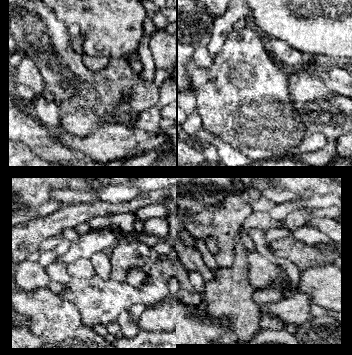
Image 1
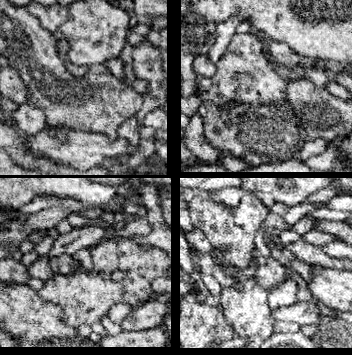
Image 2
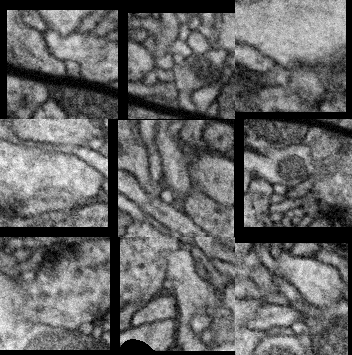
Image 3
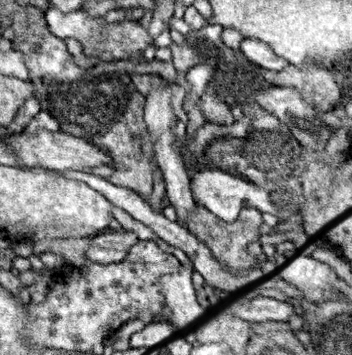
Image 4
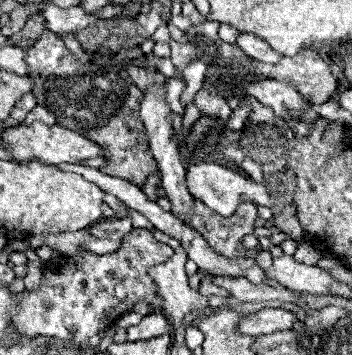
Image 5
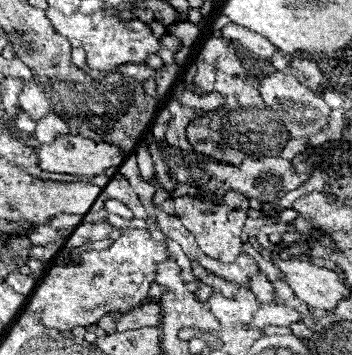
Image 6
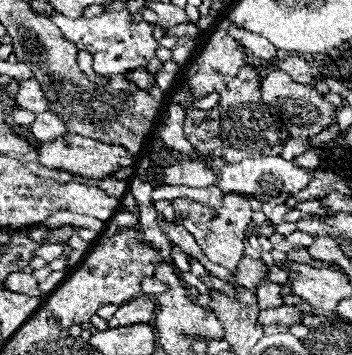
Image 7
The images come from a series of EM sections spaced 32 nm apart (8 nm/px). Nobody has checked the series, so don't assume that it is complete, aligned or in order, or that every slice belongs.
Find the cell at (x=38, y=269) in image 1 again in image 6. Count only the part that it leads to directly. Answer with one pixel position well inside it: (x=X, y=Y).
(x=21, y=283)

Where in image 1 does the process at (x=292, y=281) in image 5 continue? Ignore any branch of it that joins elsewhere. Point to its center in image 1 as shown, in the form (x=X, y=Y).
(x=331, y=288)

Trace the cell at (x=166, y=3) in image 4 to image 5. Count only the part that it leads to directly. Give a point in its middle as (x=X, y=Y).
(x=149, y=23)

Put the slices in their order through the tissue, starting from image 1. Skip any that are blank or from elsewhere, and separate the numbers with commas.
1, 2, 7, 6, 3, 4, 5

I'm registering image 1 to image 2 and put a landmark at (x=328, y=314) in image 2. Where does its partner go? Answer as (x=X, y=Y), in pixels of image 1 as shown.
(x=313, y=310)

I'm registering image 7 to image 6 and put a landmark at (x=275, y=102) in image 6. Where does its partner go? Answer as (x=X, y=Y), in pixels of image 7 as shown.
(x=272, y=100)

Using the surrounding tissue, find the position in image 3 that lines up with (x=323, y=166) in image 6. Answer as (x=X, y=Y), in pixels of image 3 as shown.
(x=344, y=150)

